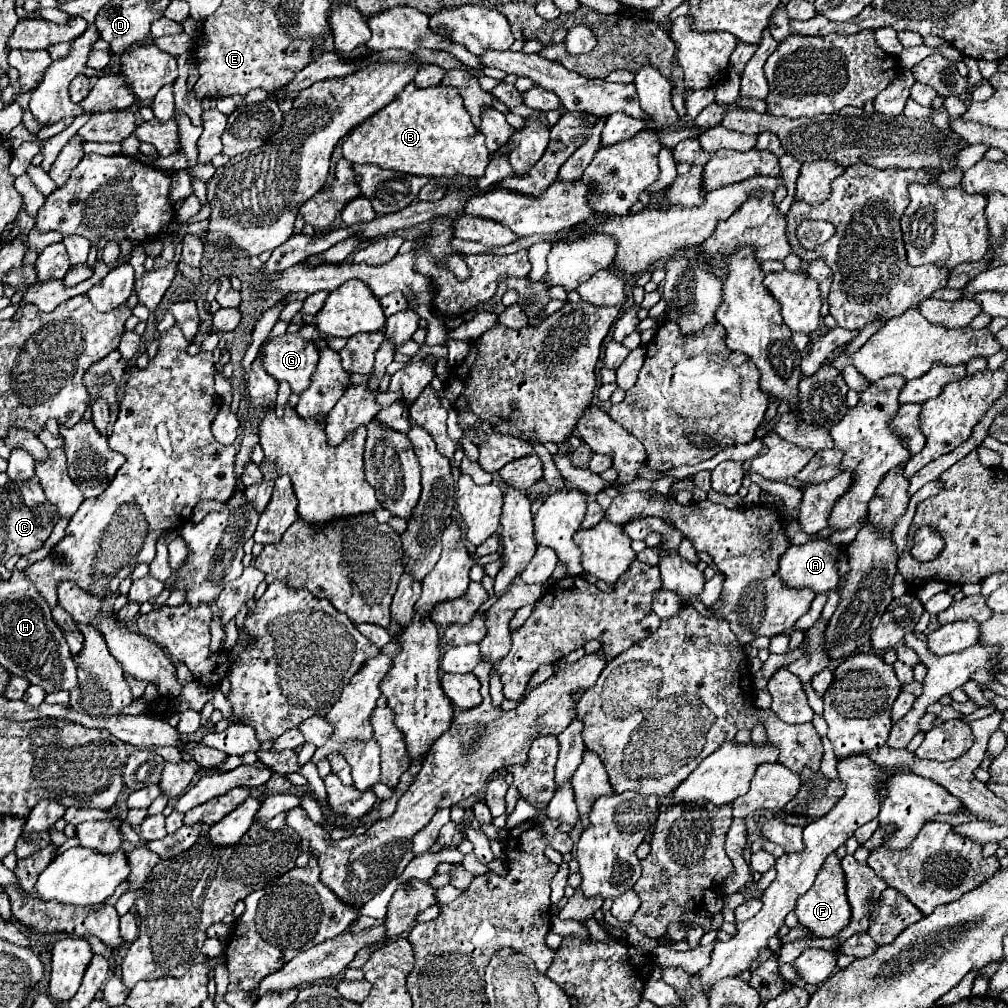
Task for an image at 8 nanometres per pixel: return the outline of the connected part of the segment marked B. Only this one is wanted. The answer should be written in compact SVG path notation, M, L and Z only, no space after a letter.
M408 83L404 91L386 107L366 119L342 143L344 159L352 163L372 163L412 175L464 175L480 179L490 161L484 135L472 125L468 111L454 87L420 89Z

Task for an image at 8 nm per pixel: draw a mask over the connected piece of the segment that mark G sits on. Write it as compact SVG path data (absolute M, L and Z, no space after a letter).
M286 333L266 341L260 353L264 355L264 369L278 381L286 381L292 387L292 393L302 395L310 387L310 377L320 359L316 343L306 341L296 333Z

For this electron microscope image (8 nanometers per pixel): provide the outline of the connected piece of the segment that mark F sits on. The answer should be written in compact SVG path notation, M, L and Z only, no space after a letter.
M828 855L828 859L816 875L812 889L798 899L794 913L798 917L798 923L804 925L816 937L836 937L850 923L850 905L846 899L844 873L840 867L840 859L836 855Z

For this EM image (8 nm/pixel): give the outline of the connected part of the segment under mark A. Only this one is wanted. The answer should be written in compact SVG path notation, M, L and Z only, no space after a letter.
M814 539L804 545L790 545L788 551L780 557L778 565L778 575L782 583L790 589L810 589L814 595L818 593L828 593L836 589L840 575L836 569L836 557L838 557L838 547L830 545L824 539Z

